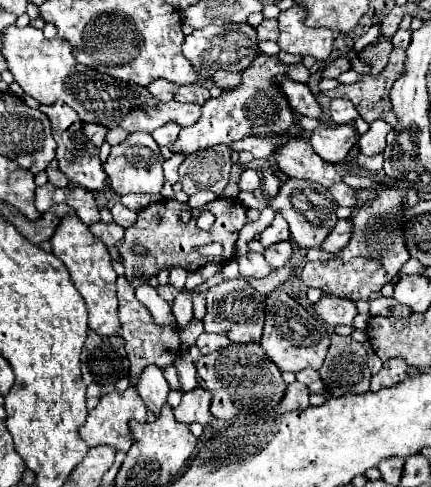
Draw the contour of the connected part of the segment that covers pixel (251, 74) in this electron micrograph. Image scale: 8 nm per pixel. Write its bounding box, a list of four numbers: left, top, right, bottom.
[168,53,294,157]

